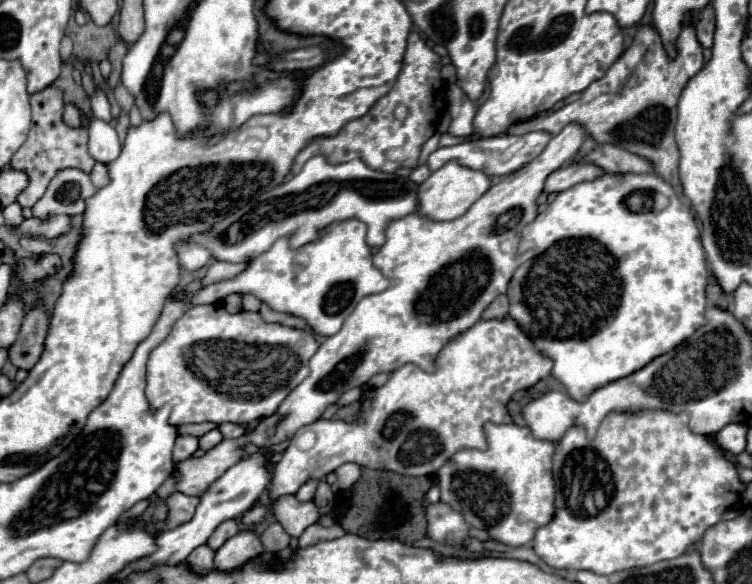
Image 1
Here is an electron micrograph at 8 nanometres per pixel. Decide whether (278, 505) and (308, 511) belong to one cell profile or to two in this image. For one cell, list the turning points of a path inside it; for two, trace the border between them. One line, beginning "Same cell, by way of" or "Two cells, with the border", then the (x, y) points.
Same cell, by way of (293, 513)

